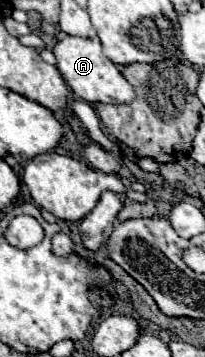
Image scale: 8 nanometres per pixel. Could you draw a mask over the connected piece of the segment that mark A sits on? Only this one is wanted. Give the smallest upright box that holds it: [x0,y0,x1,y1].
[53,36,135,104]

